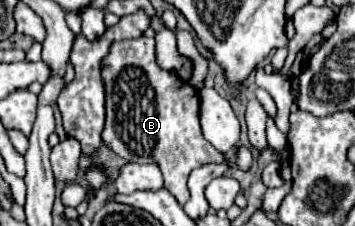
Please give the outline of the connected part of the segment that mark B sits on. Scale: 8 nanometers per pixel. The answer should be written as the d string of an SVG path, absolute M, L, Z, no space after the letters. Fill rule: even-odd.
M152 37L114 43L104 59L102 77L106 85L104 143L126 161L138 163L140 157L146 157L150 163L156 163L164 175L164 187L184 205L190 199L186 187L190 171L204 163L224 159L200 131L198 91L156 65Z

